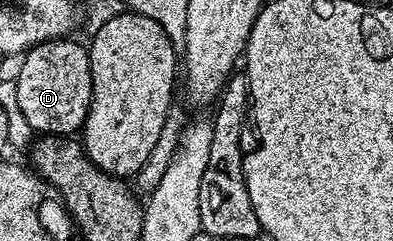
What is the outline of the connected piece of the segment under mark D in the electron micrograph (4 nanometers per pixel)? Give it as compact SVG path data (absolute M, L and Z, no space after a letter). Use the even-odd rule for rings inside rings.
M71 38L50 39L47 43L39 43L23 56L24 64L16 75L16 107L20 115L33 127L36 133L47 133L57 137L68 137L83 128L90 101L92 100L92 70L88 60L87 46L72 43Z

